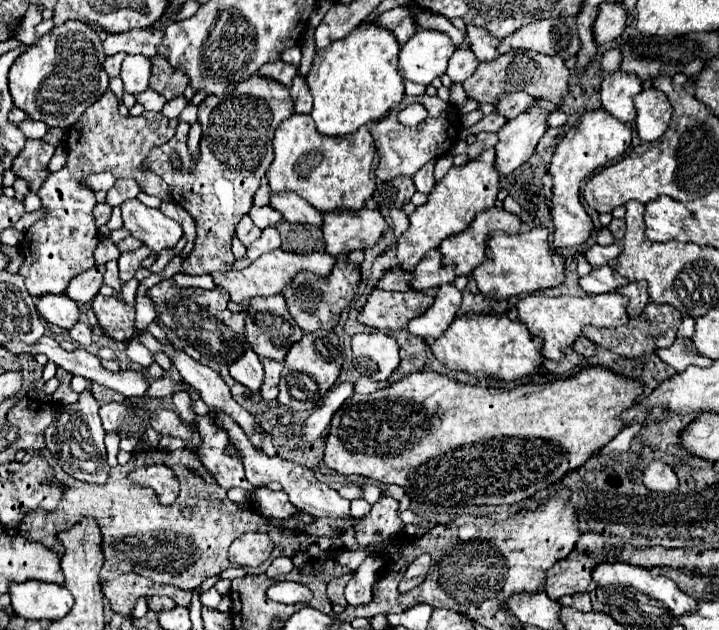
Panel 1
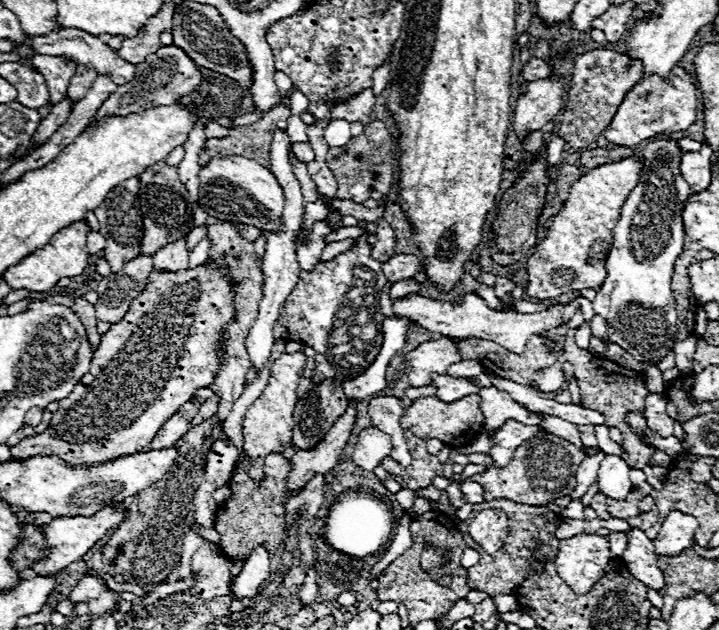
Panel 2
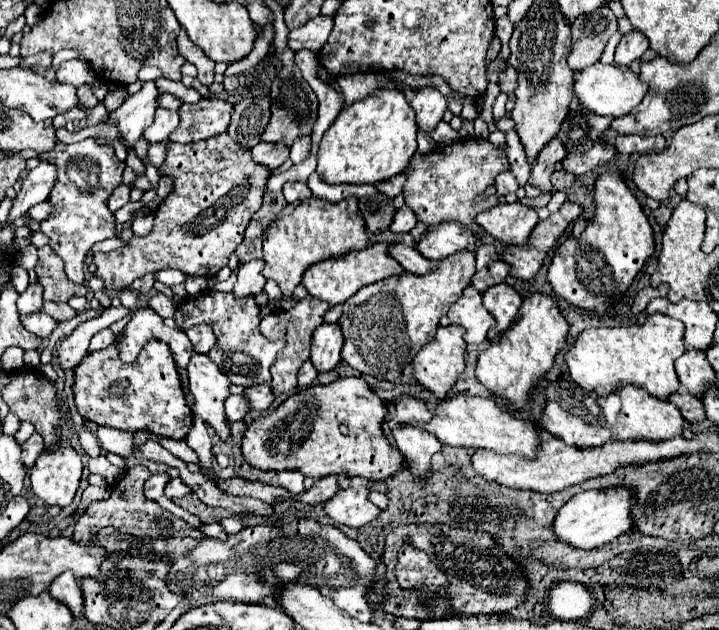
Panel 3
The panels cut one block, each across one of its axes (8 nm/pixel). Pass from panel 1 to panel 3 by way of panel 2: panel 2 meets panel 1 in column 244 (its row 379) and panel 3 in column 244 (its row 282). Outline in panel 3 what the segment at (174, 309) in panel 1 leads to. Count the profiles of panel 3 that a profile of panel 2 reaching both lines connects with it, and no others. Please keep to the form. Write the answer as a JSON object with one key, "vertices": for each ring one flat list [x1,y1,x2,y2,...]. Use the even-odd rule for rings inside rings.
{"vertices":[[202,290,196,296,186,296,176,306,174,320,176,326,180,326,180,330,187,330,200,324,208,324,214,328,218,342,208,352,208,356,212,362,218,364,220,372,232,380,232,384,242,384,248,388,262,382,270,382,270,366,278,350,282,350,284,342,282,340,272,342,260,334,258,326,262,318,260,318,260,306,256,304,254,296,236,298,234,294]]}

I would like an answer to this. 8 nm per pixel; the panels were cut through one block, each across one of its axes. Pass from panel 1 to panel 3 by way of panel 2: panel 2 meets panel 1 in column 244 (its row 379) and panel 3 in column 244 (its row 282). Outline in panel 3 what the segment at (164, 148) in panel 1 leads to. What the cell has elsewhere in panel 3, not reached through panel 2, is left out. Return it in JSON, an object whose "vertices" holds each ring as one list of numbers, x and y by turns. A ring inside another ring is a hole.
{"vertices":[[226,132,220,136,212,136,204,142,190,142,190,144,176,144,168,142,168,156,162,164,162,168,168,176,174,180,174,190,164,202,154,210,154,228,148,236,132,236,124,248,118,248,114,252,96,252,94,264,96,264,96,276,104,278,106,288,122,290,130,286,136,278,142,278,148,272,174,268,188,276,214,276,218,270,222,270,228,264,230,254,238,248,238,244,244,238,244,230,254,216,254,212,262,204,264,188,268,178,272,176,270,168,264,168,262,164,256,164,252,160,250,148,242,148,236,144]]}

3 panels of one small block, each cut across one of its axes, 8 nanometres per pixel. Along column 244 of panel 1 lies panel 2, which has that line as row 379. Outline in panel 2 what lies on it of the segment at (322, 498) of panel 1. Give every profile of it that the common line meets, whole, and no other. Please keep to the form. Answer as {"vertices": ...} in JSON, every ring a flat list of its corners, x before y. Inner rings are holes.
{"vertices":[[434,376,434,386,438,388,436,396,442,402,456,402,464,396,470,394,478,394,478,386,474,382,470,382,470,378,454,378,454,376]]}

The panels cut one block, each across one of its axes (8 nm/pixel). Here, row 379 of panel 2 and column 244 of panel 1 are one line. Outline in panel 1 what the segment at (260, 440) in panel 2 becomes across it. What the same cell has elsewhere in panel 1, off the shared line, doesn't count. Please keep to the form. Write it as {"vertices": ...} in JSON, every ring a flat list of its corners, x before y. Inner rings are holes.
{"vertices":[[276,250,270,254,262,254,258,260,254,260,248,268,236,272,214,272,212,278,214,282,224,288,230,294,232,302,244,302,250,300,254,296,274,296,274,294,282,294,286,286,292,284,292,280,300,274,300,272,312,272,316,278,324,278,332,272,336,264,336,258,332,258,330,254,320,254,320,252,312,252,312,254,292,254,292,252,284,252,284,250]]}

